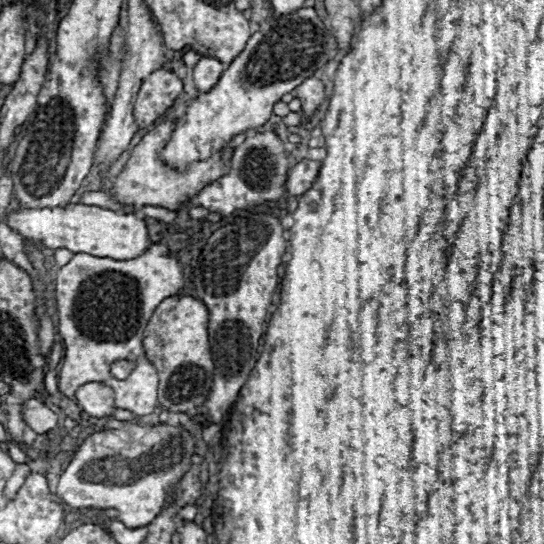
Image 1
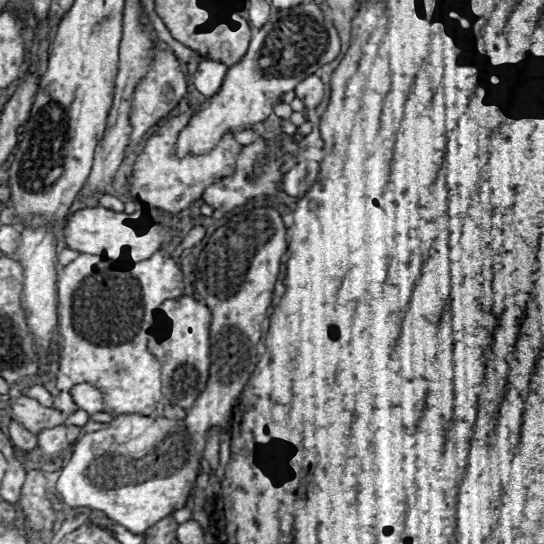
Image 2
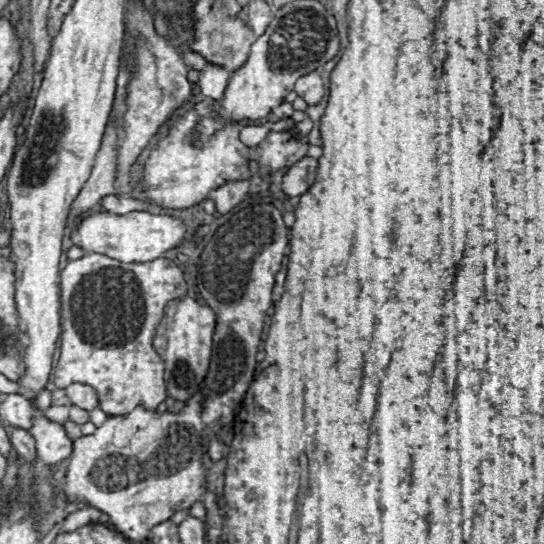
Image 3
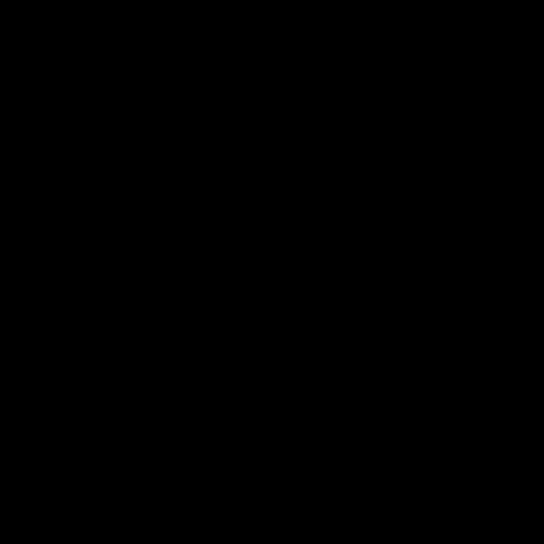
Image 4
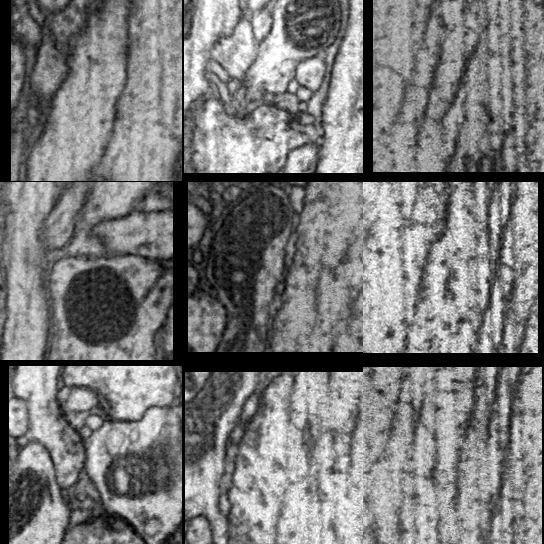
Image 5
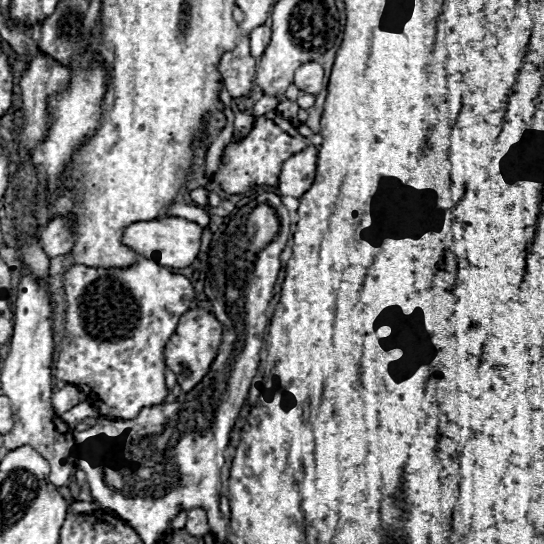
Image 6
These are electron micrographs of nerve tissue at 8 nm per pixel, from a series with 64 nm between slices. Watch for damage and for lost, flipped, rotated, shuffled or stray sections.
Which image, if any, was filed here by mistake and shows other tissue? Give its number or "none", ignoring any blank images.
none

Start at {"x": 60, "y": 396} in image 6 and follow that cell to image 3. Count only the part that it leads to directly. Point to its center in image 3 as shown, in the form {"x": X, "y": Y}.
{"x": 82, "y": 396}

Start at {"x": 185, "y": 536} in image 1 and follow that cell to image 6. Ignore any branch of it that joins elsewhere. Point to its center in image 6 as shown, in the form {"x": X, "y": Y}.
{"x": 197, "y": 525}

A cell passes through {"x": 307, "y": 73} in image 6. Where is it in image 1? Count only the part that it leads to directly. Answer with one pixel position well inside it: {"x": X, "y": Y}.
{"x": 312, "y": 91}

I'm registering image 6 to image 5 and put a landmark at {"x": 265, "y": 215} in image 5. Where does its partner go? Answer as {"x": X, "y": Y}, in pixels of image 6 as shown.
{"x": 259, "y": 226}

